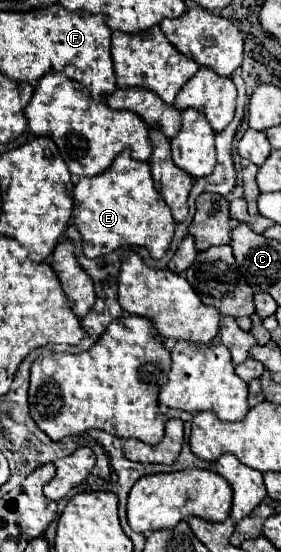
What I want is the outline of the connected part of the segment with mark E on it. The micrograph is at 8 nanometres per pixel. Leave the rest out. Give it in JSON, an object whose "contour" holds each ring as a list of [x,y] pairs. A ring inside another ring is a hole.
{"contour":[[[129,149],[119,153],[107,171],[75,181],[73,221],[83,235],[83,251],[87,257],[101,257],[125,245],[139,245],[147,247],[151,257],[161,259],[177,227],[169,207],[155,189],[149,163],[133,159]]]}

